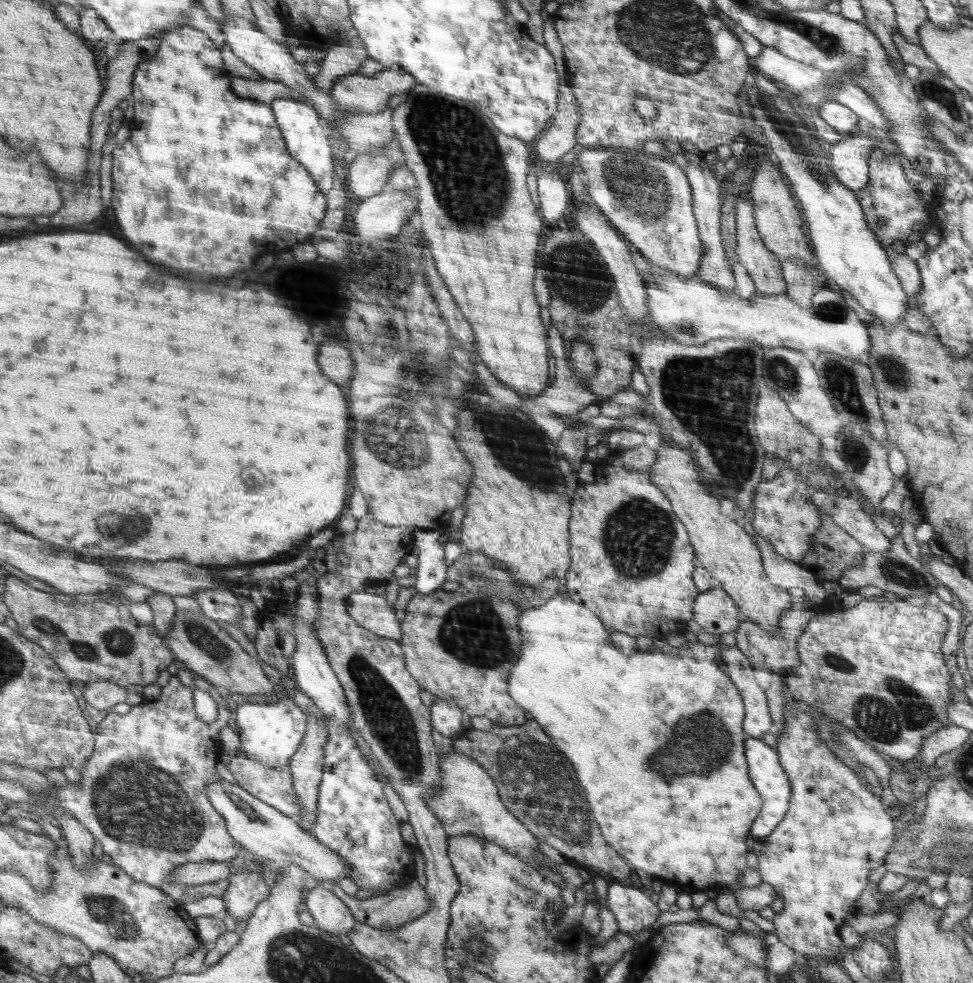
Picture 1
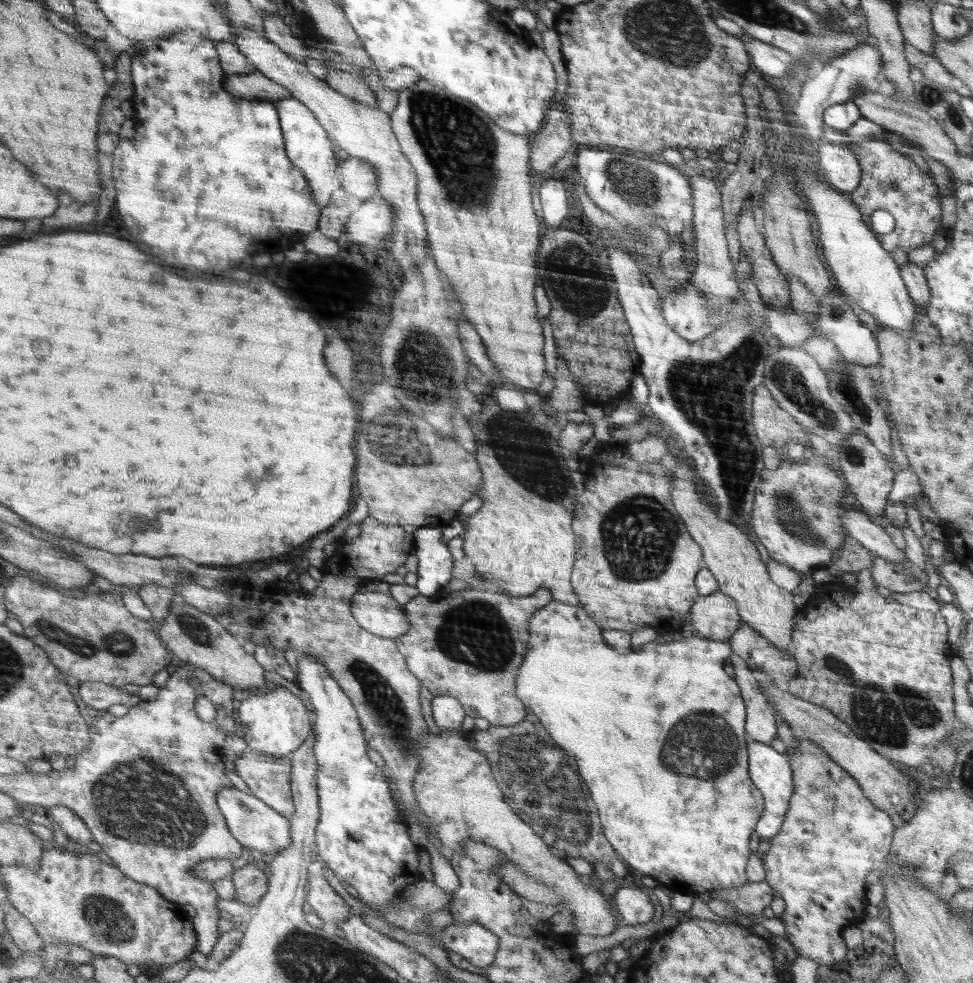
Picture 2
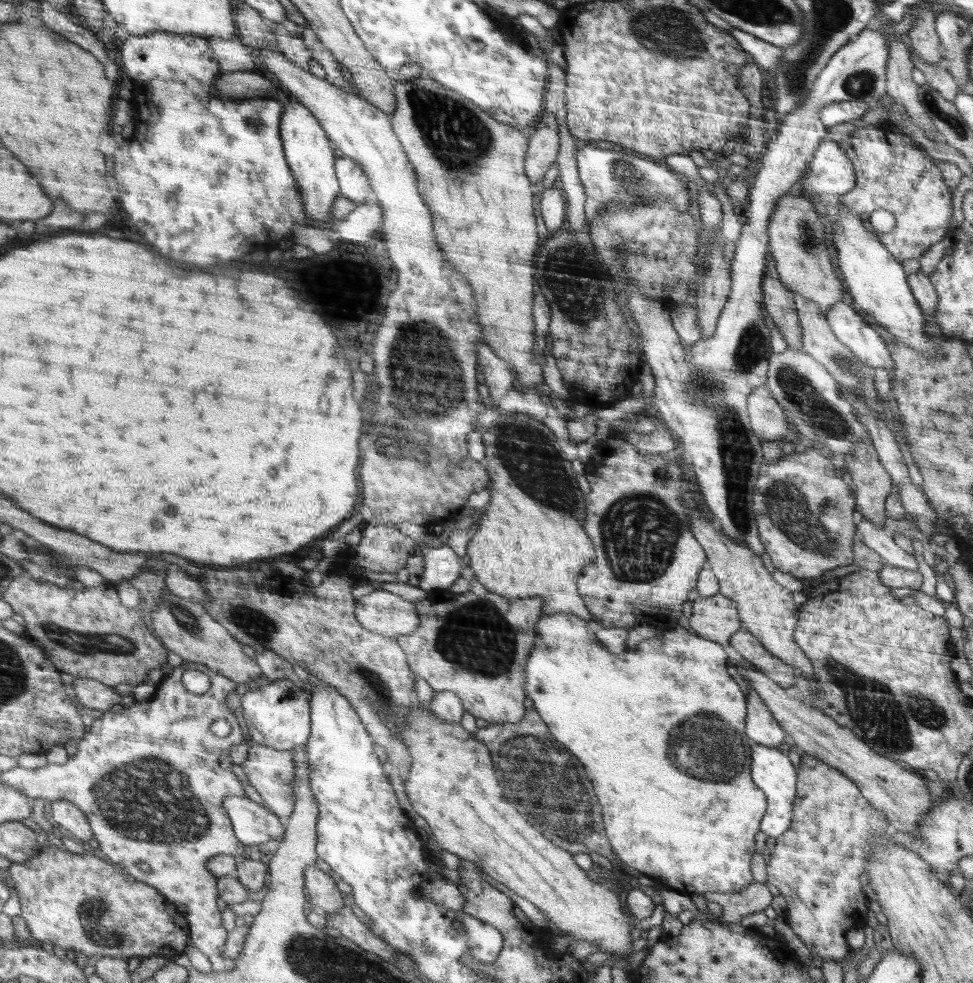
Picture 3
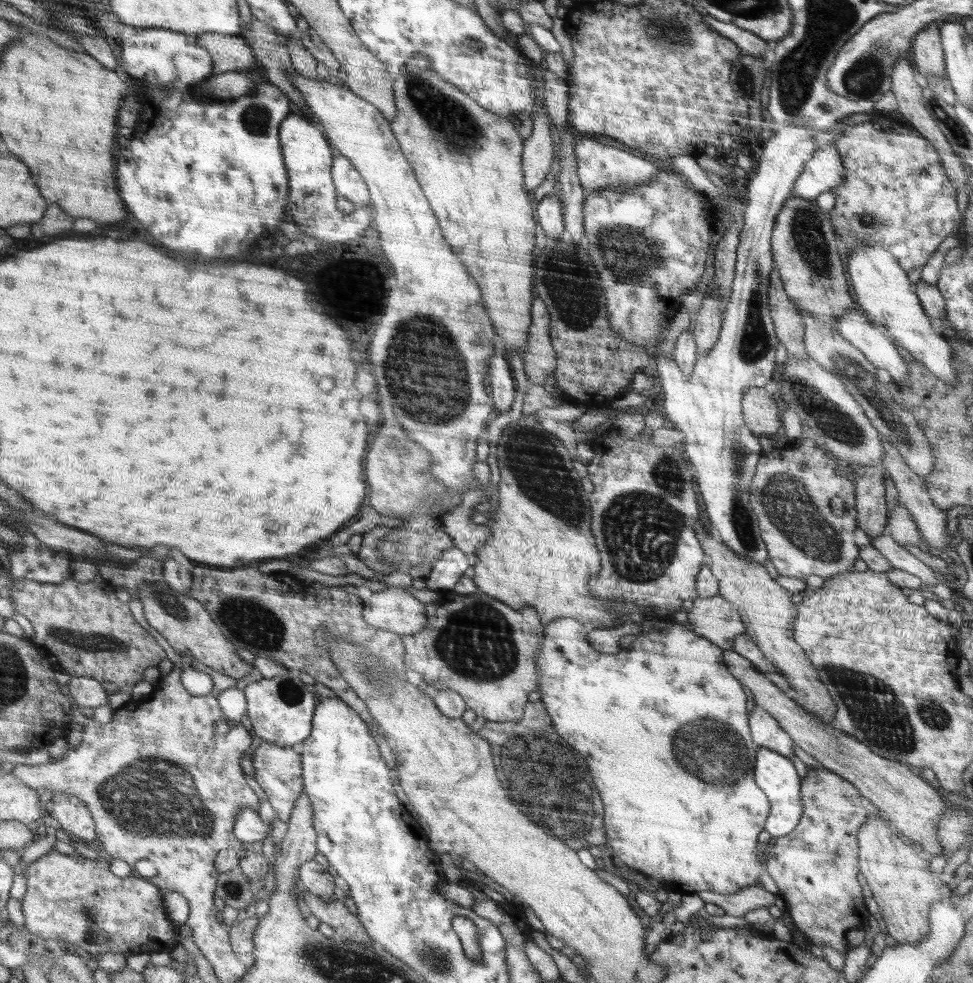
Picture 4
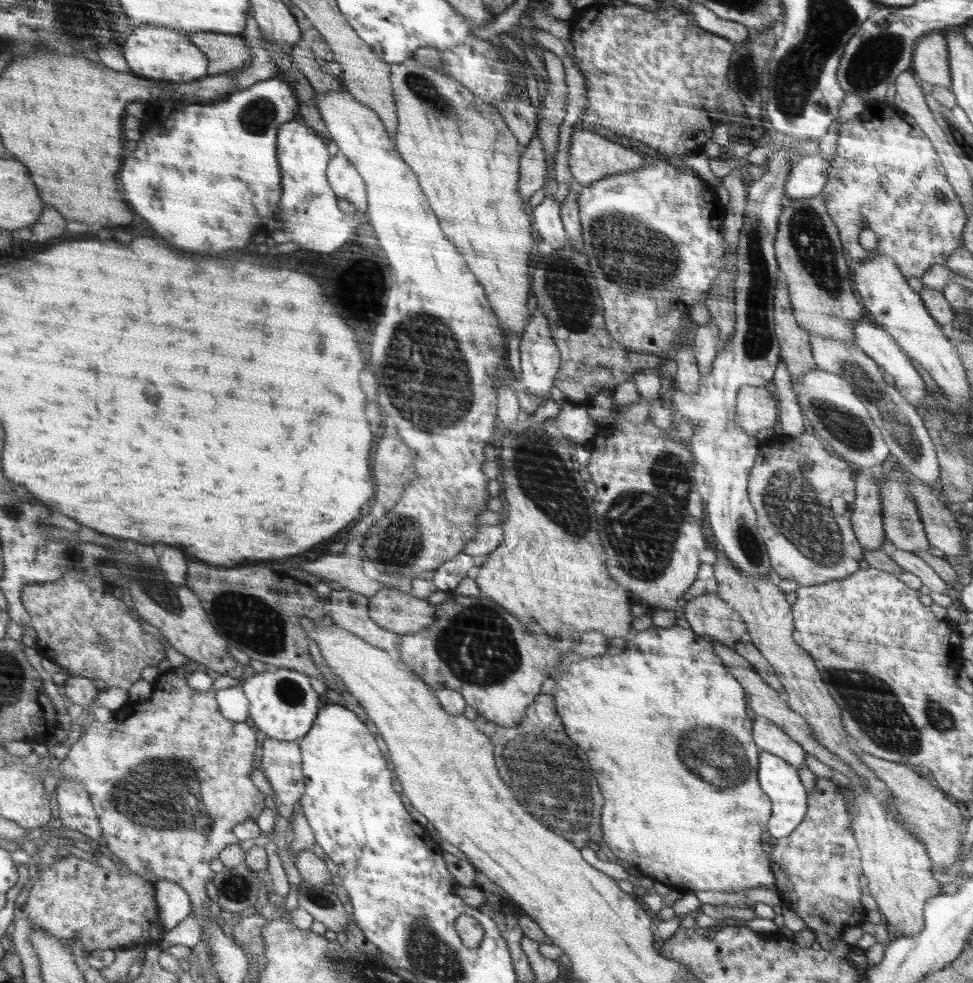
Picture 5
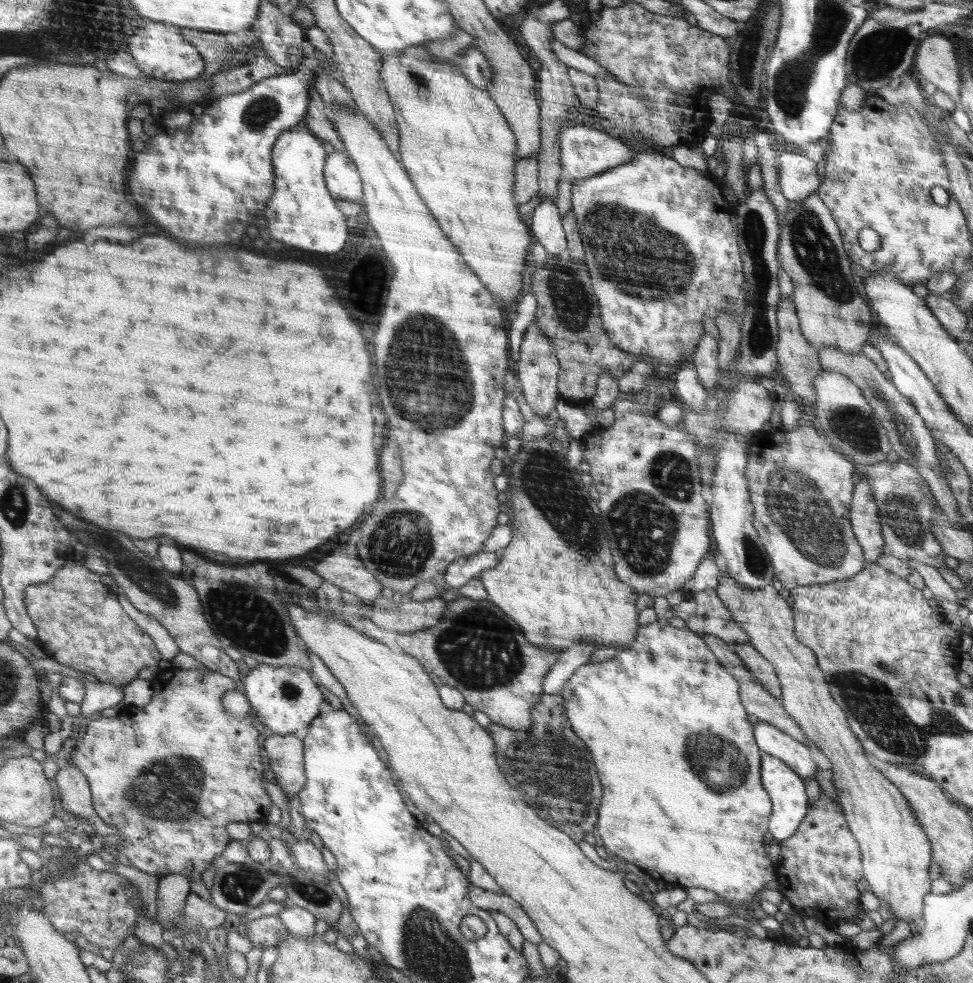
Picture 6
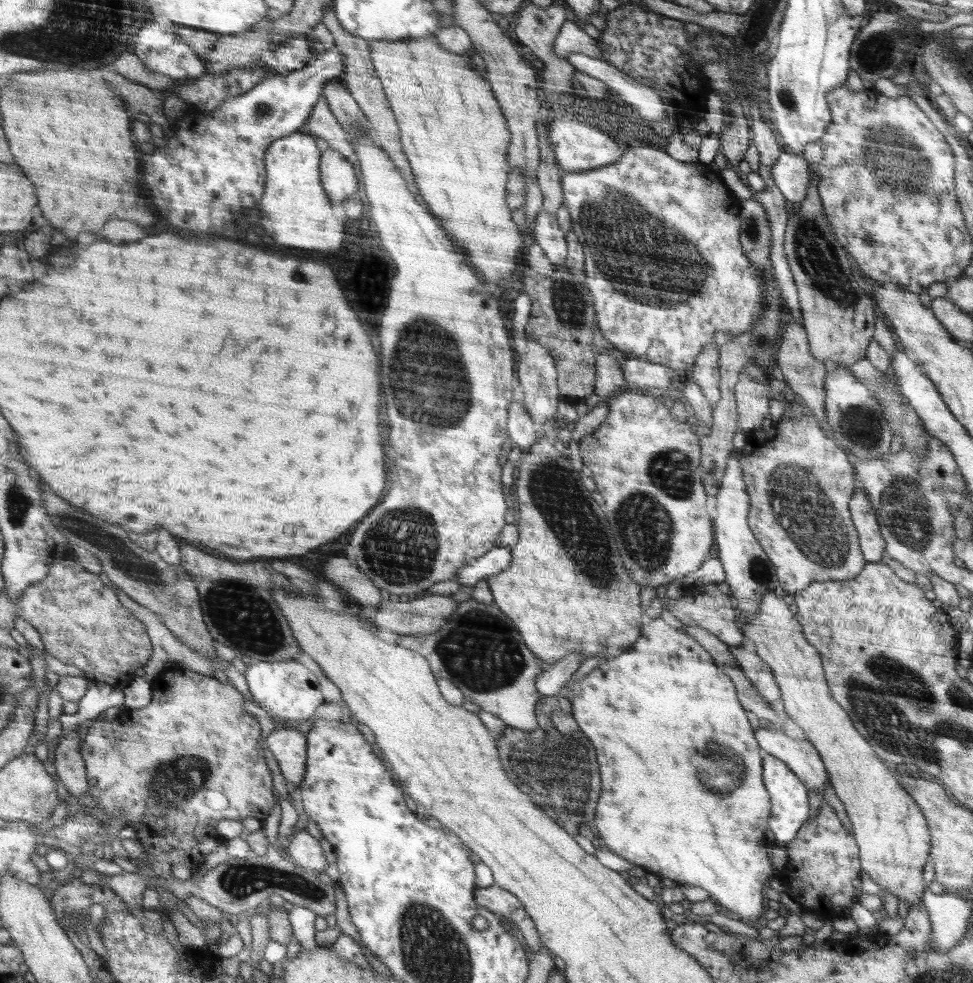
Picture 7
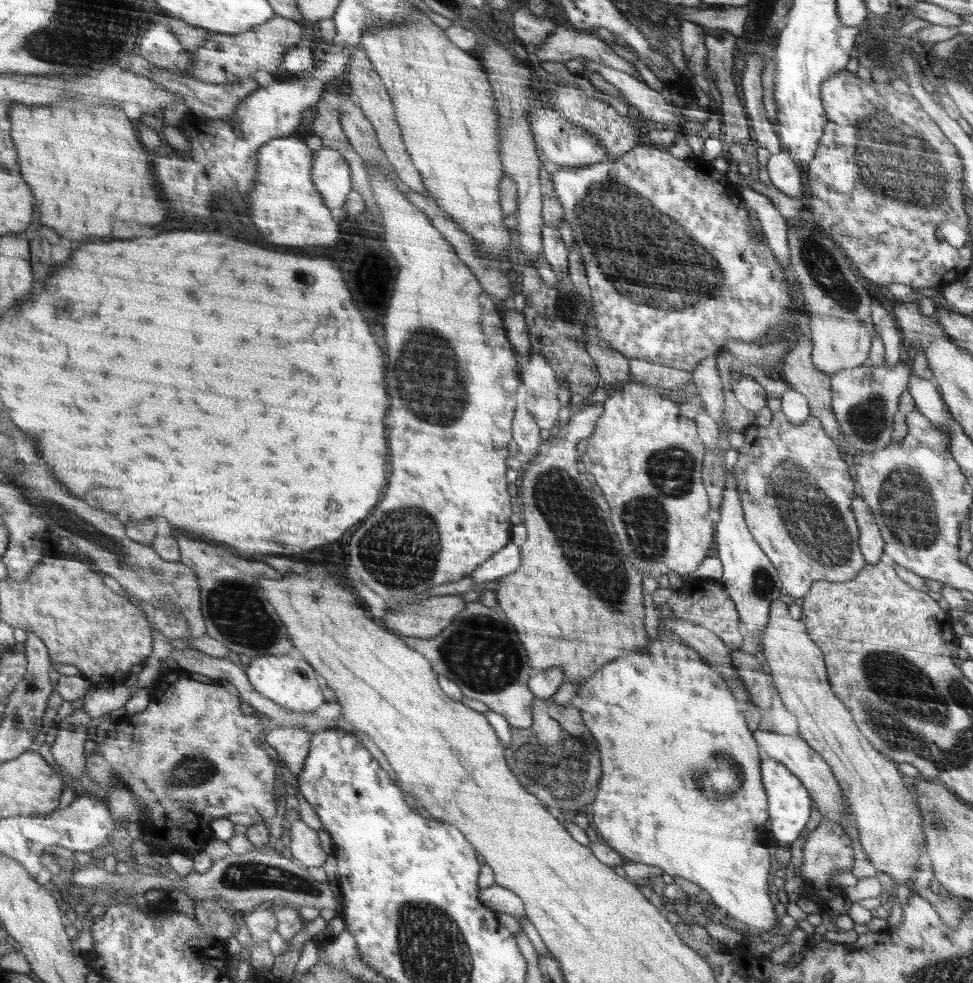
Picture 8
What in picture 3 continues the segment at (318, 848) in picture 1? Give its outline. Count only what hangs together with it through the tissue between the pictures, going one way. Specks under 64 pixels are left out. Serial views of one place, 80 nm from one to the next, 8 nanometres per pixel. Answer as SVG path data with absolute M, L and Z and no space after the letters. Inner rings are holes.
M228 797L224 800L227 815L235 826L235 835L249 851L262 849L270 840L282 840L285 822L264 805L249 797Z

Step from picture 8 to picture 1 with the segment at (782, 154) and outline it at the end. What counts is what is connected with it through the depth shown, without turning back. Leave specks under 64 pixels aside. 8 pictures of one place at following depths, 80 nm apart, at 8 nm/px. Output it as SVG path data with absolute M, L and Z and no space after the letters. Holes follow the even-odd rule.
M859 128L830 145L829 159L836 178L855 192L866 188L870 180L870 156L876 148L884 148L880 139Z

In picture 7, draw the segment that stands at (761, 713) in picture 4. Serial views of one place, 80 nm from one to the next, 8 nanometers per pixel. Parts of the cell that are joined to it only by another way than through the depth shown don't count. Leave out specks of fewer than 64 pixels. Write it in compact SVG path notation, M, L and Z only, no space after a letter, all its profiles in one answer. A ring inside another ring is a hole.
M761 726L757 727L756 738L760 749L786 763L807 785L808 791L818 791L823 796L826 783L830 784L830 773L808 740L794 739L776 727L769 730Z

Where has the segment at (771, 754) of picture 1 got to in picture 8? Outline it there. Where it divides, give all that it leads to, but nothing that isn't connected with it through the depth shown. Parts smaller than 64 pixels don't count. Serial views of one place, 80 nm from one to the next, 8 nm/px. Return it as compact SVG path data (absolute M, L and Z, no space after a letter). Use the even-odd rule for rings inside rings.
M766 757L763 761L763 785L768 786L769 808L772 820L772 834L775 836L777 846L788 847L798 840L800 834L806 830L807 823L811 818L811 808L814 800L810 791L803 785L803 782L795 774L792 774L788 767L775 759Z

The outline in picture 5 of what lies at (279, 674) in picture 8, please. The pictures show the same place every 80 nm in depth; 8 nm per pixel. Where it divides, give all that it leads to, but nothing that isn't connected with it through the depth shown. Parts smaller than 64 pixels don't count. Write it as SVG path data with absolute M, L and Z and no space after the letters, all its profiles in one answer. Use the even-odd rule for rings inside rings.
M272 668L258 672L248 678L241 686L249 702L249 718L254 721L256 729L269 738L280 741L296 741L306 737L315 725L320 696L312 690L308 676L303 671L290 668Z

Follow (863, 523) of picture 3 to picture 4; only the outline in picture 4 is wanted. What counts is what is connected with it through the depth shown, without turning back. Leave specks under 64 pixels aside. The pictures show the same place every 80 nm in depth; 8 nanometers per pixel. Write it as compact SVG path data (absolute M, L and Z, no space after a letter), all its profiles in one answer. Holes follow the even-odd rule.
M877 536L870 541L870 545L878 550L894 568L918 575L923 579L924 588L935 586L940 582L940 576L934 570L910 554L904 546L899 545L891 536Z

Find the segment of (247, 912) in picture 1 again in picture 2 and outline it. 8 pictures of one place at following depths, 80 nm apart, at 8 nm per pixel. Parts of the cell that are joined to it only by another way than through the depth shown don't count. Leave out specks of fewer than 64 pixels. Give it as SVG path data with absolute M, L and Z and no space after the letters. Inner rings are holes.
M258 859L235 869L230 877L236 891L235 900L249 904L253 909L269 887L268 872Z

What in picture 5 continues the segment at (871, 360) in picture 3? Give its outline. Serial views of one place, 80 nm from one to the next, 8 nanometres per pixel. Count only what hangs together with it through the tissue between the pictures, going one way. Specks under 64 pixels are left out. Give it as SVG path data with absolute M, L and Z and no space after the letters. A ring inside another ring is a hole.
M863 318L854 326L856 334L856 348L868 355L876 364L894 378L896 390L912 406L923 401L926 385L916 368L910 363L909 356L904 358L902 348L888 336L883 326L870 324L870 320Z

